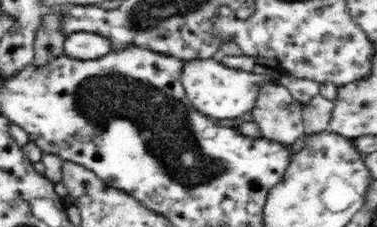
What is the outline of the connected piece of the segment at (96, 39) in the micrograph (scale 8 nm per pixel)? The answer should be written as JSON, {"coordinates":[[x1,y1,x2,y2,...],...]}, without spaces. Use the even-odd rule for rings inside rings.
{"coordinates":[[78,31,65,37,63,54,76,60,94,60,112,50,111,41,101,34]]}

